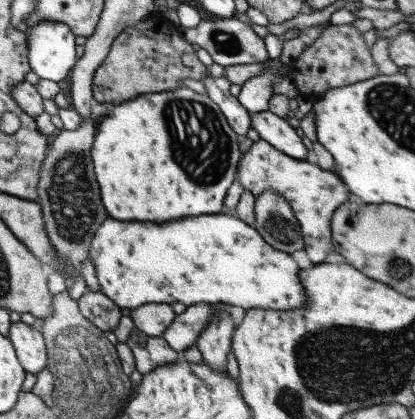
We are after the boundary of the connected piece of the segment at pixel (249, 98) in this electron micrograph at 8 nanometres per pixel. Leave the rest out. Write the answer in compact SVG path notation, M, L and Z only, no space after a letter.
M259 75L241 85L239 103L249 113L265 113L269 111L269 99L273 97L271 85L275 83L275 75Z

